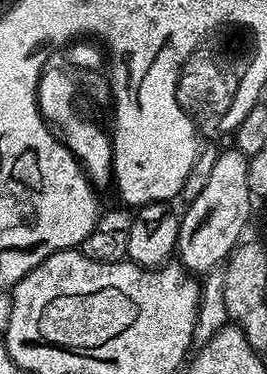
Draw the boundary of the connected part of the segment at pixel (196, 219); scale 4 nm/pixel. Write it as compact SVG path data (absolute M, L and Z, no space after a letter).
M229 146L226 152L218 151L207 186L203 186L199 198L188 201L186 208L189 209L181 216L175 256L181 267L190 273L206 274L224 265L229 253L242 239L241 231L249 220L251 203L247 186L248 165L249 157L243 155L235 146Z

